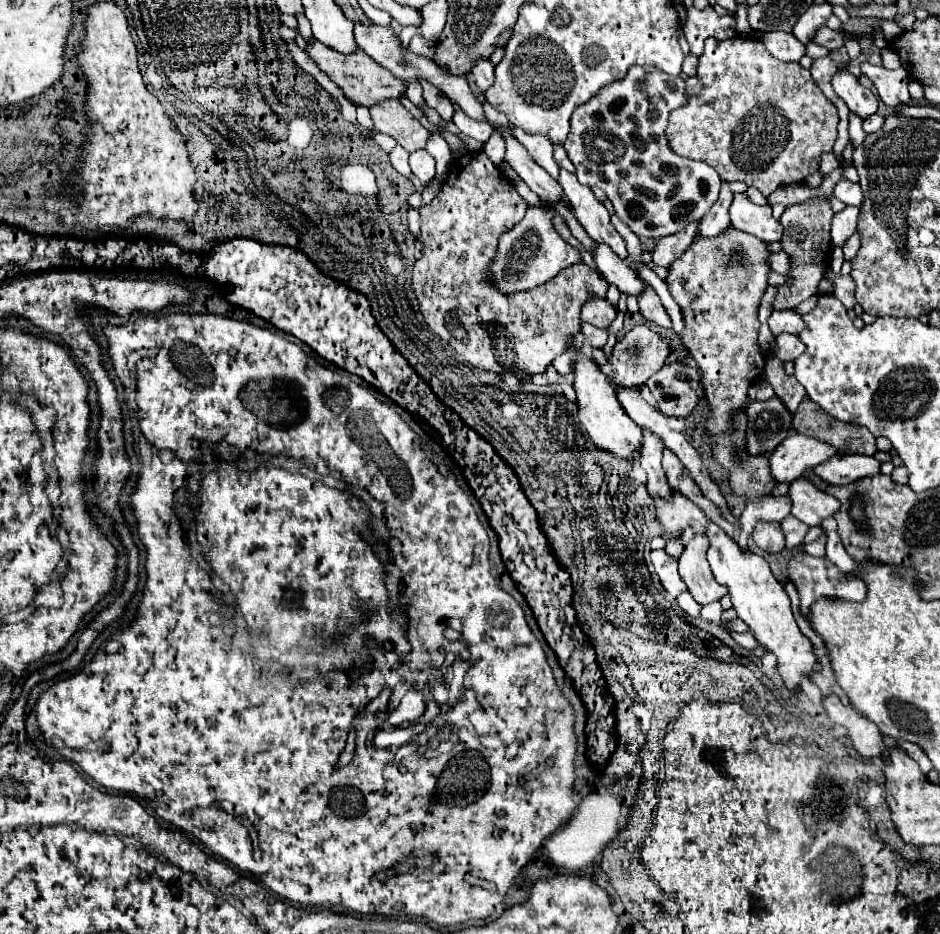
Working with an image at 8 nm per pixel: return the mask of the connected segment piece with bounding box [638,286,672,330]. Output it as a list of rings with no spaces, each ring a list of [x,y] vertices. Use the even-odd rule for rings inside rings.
[[[646,286],[646,292],[642,292],[638,296],[638,304],[640,304],[640,314],[650,320],[652,324],[656,324],[658,328],[664,328],[664,330],[672,330],[672,320],[670,316],[666,314],[666,308],[662,306],[660,298],[656,296],[656,292]]]

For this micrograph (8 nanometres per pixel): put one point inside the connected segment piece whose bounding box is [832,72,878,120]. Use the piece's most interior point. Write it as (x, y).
(860, 100)

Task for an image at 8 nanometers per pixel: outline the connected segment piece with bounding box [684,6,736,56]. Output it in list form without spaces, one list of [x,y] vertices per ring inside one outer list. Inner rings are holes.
[[[712,6],[706,10],[688,8],[688,22],[684,26],[684,36],[690,44],[690,52],[700,56],[706,38],[728,40],[736,36],[736,22],[734,16],[718,16]]]

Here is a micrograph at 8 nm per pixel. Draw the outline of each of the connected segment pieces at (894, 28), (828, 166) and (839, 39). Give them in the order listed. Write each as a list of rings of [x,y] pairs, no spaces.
[[[878,19],[878,22],[883,29],[885,39],[888,41],[893,40],[893,37],[896,37],[902,33],[902,28],[896,22],[883,19]]]
[[[832,151],[822,155],[819,172],[824,176],[828,175],[830,172],[832,172],[832,170],[836,169],[839,166],[838,160],[836,160],[835,157],[836,156],[834,156],[834,153]]]
[[[820,26],[818,34],[814,34],[814,42],[824,46],[826,50],[834,52],[834,50],[844,46],[844,36],[840,32],[836,32],[836,30],[830,30],[828,26]]]

